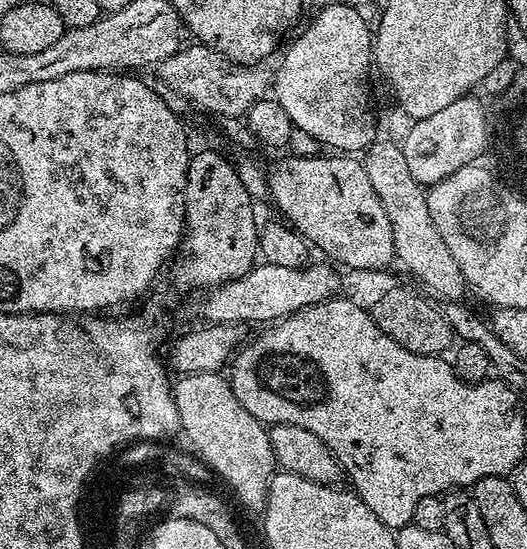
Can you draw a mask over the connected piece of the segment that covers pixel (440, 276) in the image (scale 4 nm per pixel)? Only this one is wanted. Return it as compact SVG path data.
M372 145L365 151L362 160L365 173L373 185L373 193L381 201L385 209L385 217L389 217L389 229L393 231L395 259L403 262L403 267L419 283L424 283L432 296L440 295L445 301L459 301L463 298L465 280L457 261L453 261L453 253L445 241L441 241L441 233L437 233L437 225L433 225L433 217L429 217L427 191L422 183L413 181L413 173L409 173L409 164L405 161L402 146L379 147Z

